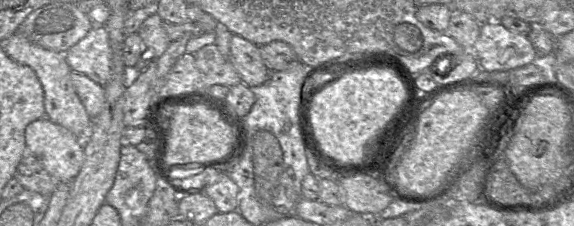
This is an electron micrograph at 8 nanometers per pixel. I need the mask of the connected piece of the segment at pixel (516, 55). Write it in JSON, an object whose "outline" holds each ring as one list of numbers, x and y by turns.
{"outline":[[499,21,482,23,472,51,485,71,512,71,538,61,527,35,511,32]]}

